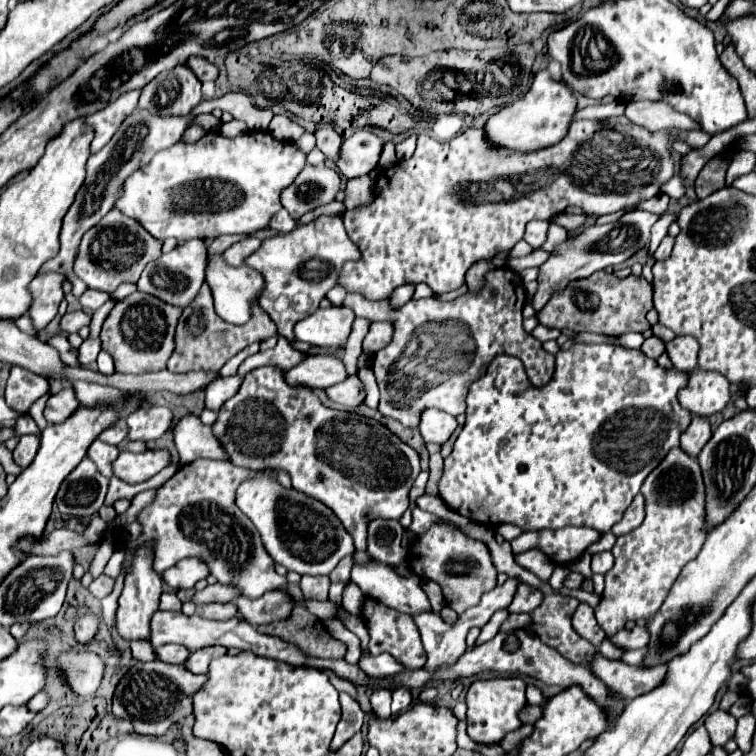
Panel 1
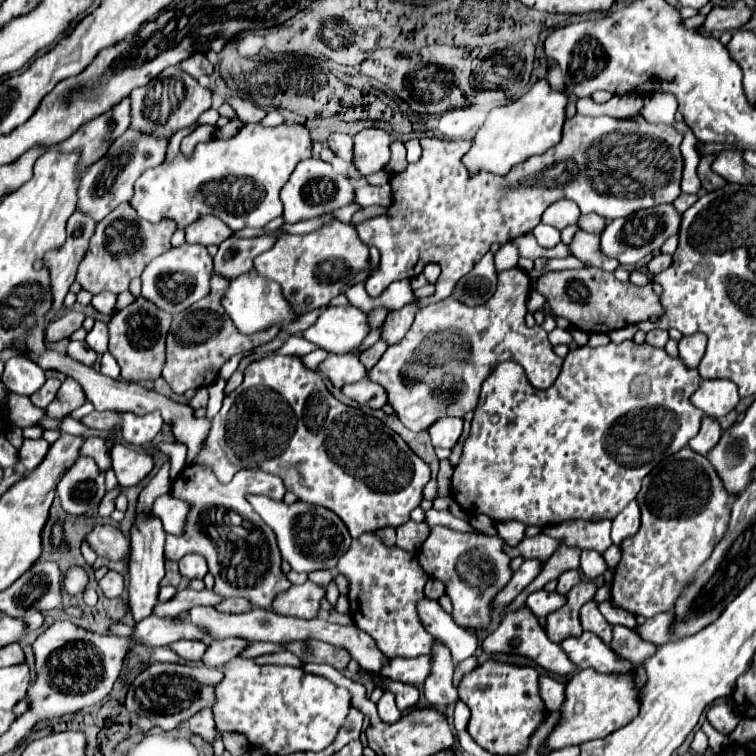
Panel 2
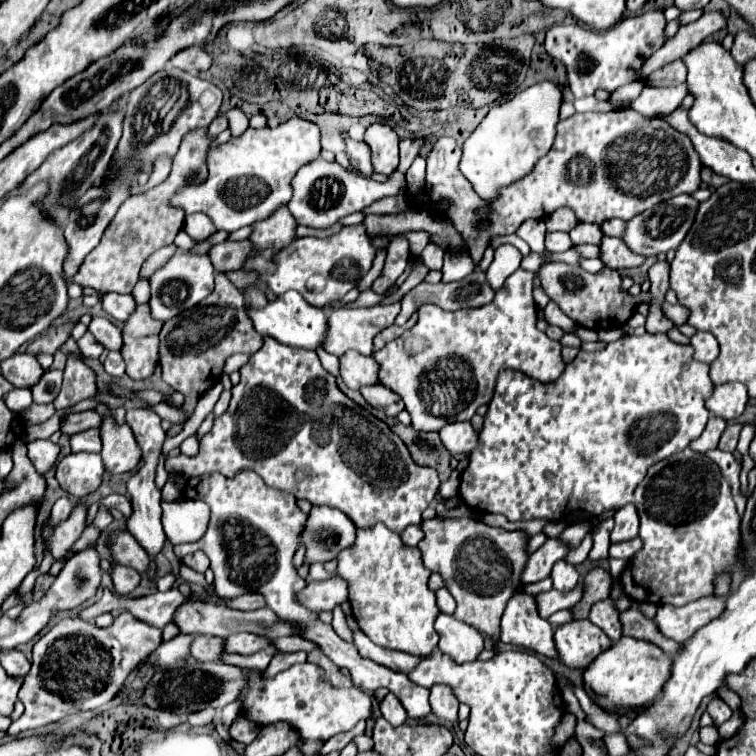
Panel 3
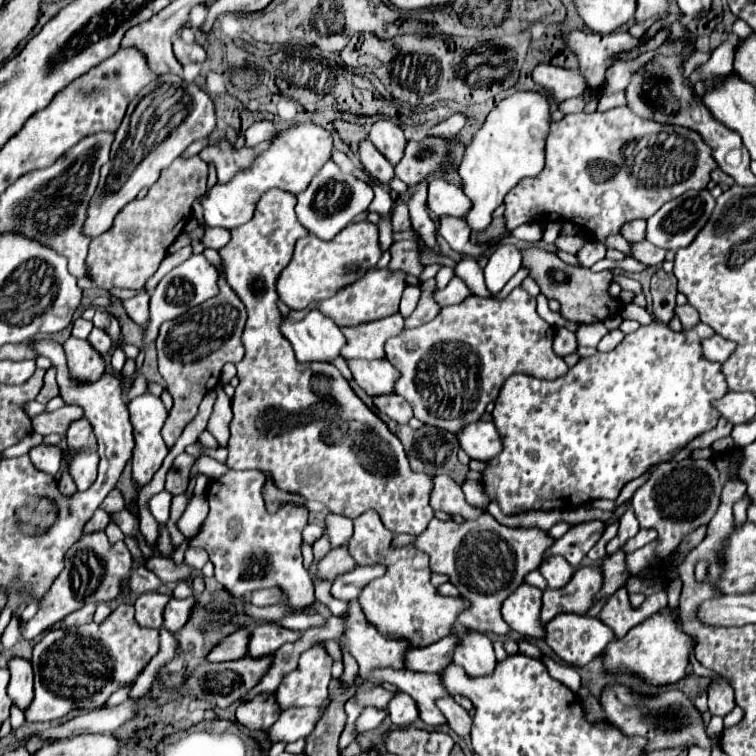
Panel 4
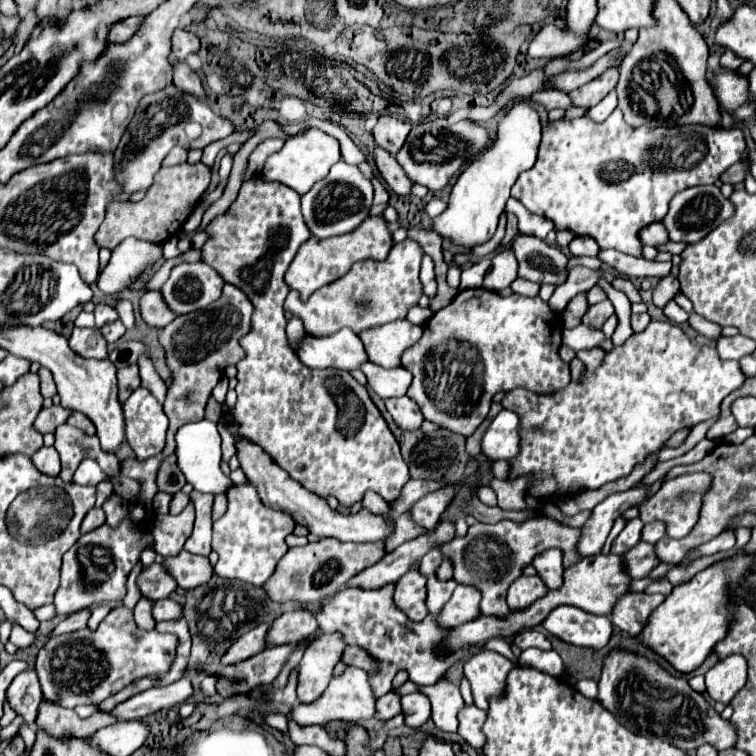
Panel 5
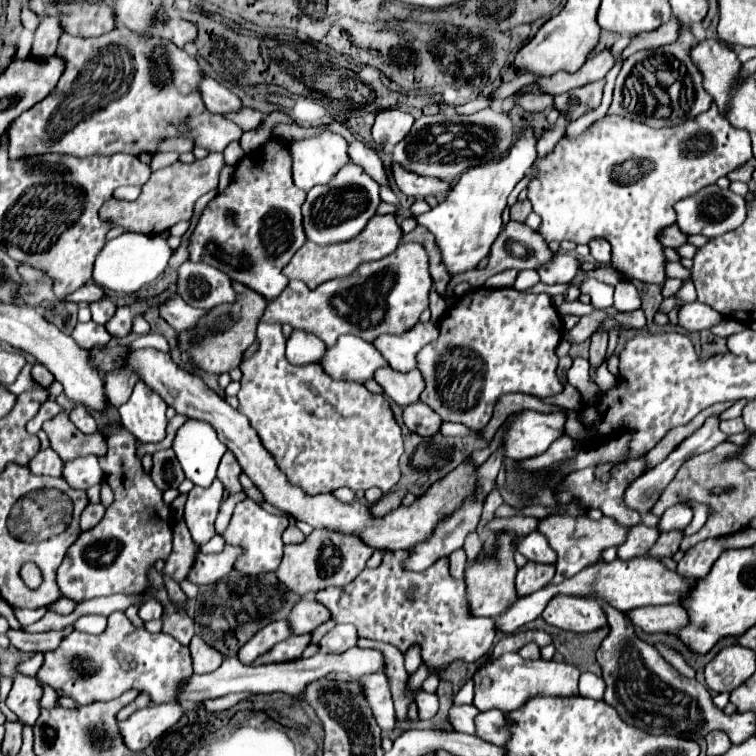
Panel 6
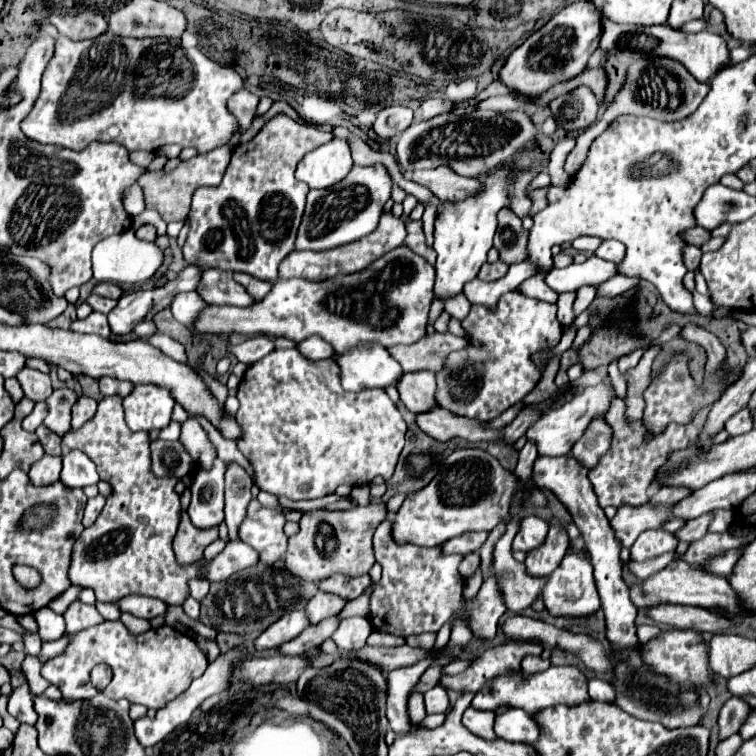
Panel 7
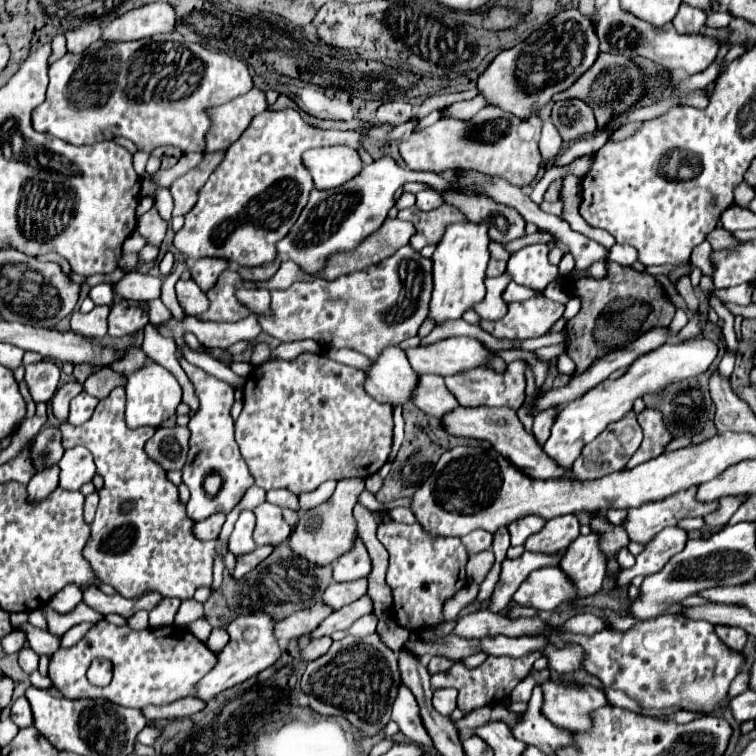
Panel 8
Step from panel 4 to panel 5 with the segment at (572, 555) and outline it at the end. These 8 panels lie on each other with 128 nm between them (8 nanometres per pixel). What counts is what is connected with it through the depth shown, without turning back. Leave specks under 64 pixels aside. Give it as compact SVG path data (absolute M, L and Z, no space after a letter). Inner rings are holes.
M634 486L628 492L610 494L604 502L600 502L596 508L592 508L590 518L580 528L580 540L576 544L576 552L580 554L580 558L598 554L608 532L610 532L610 528L612 528L612 522L626 508L640 504L640 500L646 500L646 492L648 492L648 488Z

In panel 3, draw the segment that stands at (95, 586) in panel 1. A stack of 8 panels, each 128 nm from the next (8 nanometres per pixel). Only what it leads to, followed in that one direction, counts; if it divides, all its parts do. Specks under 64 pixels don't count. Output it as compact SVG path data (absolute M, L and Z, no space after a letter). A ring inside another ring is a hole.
M116 566L112 570L112 582L114 582L114 592L116 594L130 594L138 582L140 582L140 574L132 568L120 568Z

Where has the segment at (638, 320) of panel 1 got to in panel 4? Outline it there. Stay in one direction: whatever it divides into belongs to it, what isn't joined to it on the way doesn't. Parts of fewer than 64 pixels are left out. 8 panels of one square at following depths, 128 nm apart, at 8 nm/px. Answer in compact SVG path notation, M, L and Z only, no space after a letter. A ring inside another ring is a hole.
M528 248L522 254L524 254L524 266L530 270L530 276L536 280L542 294L546 298L554 298L560 302L560 314L564 318L572 322L580 322L580 324L596 324L596 322L582 322L582 320L602 322L620 312L620 302L608 294L608 288L614 278L610 270L602 270L594 274L588 268L564 264L556 254L540 250L540 248ZM684 304L684 306L676 306L676 308L674 308L674 314L680 318L680 322L682 322L684 330L690 330L692 326L696 326L696 324L700 322L696 308L692 308L690 304Z

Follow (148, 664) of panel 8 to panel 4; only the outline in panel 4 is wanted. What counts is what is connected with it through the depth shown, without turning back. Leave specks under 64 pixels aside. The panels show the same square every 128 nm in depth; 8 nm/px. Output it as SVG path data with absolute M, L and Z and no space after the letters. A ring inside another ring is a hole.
M120 604L102 624L52 628L34 646L34 698L24 710L26 722L50 722L72 710L104 708L108 698L130 680L158 652L158 630L142 628L132 616L132 606Z

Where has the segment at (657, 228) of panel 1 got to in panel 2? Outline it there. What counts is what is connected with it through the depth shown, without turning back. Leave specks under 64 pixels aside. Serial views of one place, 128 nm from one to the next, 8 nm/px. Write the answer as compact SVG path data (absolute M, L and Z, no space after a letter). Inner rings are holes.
M681 193L680 196L673 202L676 210L682 214L686 211L694 202L698 200L698 196L696 194L685 194Z

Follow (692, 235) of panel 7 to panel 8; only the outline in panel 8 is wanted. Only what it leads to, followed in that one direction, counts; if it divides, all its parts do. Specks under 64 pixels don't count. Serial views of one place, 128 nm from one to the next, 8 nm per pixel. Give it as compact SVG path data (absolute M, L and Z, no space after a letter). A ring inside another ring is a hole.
M714 228L708 236L706 236L706 240L710 242L710 246L712 246L712 250L720 250L720 248L734 248L736 246L736 238L730 234L730 232L726 232L724 228Z

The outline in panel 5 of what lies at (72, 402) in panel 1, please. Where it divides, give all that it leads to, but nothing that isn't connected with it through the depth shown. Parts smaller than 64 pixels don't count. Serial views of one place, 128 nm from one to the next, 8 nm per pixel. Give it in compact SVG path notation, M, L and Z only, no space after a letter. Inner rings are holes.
M74 328L68 344L82 358L104 360L108 356L106 340L100 338L100 332L96 328Z

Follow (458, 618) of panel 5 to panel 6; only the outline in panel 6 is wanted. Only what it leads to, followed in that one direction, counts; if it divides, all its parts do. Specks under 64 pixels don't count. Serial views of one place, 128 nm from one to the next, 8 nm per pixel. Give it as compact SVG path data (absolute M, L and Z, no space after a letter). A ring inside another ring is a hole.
M505 530L493 531L488 534L488 539L483 545L483 552L488 556L486 560L480 560L474 566L466 568L464 582L466 582L466 600L468 600L468 612L472 616L490 616L496 618L504 608L516 598L516 588L512 588L512 580L516 576L516 564L514 564L516 535ZM499 535L499 536L498 536ZM496 539L498 539L496 541ZM496 545L496 546L495 546ZM494 548L497 548L494 555Z

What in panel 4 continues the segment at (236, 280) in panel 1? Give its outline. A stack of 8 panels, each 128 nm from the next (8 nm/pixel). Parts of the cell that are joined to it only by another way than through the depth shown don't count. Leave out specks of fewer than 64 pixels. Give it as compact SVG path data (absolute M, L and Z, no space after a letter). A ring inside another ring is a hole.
M310 310L298 322L282 318L280 332L292 344L300 362L330 362L344 346L344 334L320 310Z

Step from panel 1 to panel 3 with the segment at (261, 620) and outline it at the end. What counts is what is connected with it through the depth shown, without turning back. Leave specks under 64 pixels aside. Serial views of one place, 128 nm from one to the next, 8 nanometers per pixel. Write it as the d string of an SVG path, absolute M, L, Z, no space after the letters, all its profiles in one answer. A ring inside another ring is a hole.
M334 576L330 580L320 580L320 582L312 580L298 594L298 602L314 614L332 610L336 604L342 604L346 600L348 600L348 584L344 584L340 576Z

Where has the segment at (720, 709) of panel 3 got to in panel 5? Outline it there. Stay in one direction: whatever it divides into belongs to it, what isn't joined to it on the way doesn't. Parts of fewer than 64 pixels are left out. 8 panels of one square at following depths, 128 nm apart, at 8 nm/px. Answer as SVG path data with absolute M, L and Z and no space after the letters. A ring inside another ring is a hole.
M732 654L716 662L716 666L706 672L706 688L708 688L706 692L712 700L728 706L730 700L736 696L736 692L744 686L744 680L746 680L746 660L740 654Z

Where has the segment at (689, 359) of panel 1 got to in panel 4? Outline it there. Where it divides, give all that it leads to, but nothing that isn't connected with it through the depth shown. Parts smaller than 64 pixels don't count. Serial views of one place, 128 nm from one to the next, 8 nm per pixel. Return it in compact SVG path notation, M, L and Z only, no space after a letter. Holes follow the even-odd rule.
M714 334L702 340L702 358L712 360L712 362L724 362L732 354L732 348L736 348L736 344Z

